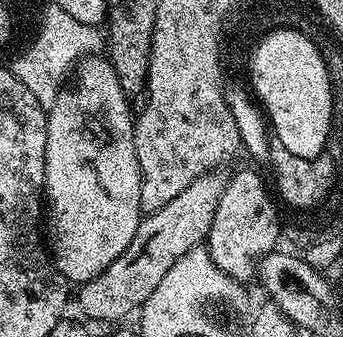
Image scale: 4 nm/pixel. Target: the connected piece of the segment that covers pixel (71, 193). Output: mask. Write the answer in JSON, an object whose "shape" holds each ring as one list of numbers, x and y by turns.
{"shape":[[84,59,79,62,75,70,76,82,72,86,61,88,52,107,47,110,48,134,46,135,46,163,44,164,44,191,46,194,46,205,52,208,52,245,50,241,50,253,54,258,54,264,64,280,69,283,83,283,94,275,106,271,126,247,130,247,130,239,138,231,142,220,140,207,140,168,134,151,134,139,132,138,132,126,134,124,134,109,128,106,129,98,122,91,118,83,118,75,104,59]]}

